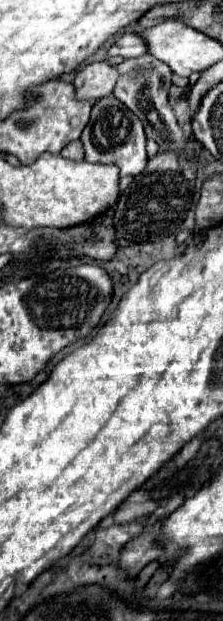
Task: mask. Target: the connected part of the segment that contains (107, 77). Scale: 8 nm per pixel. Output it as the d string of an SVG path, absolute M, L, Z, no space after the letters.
M94 62L82 68L74 78L76 100L100 100L110 96L118 80L118 70L108 62Z

